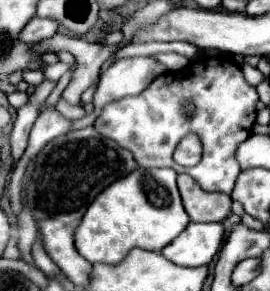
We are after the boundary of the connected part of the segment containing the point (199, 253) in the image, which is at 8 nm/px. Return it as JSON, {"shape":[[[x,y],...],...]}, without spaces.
{"shape":[[[188,223],[188,227],[160,253],[176,265],[200,267],[212,261],[222,239],[224,227],[220,223]]]}

